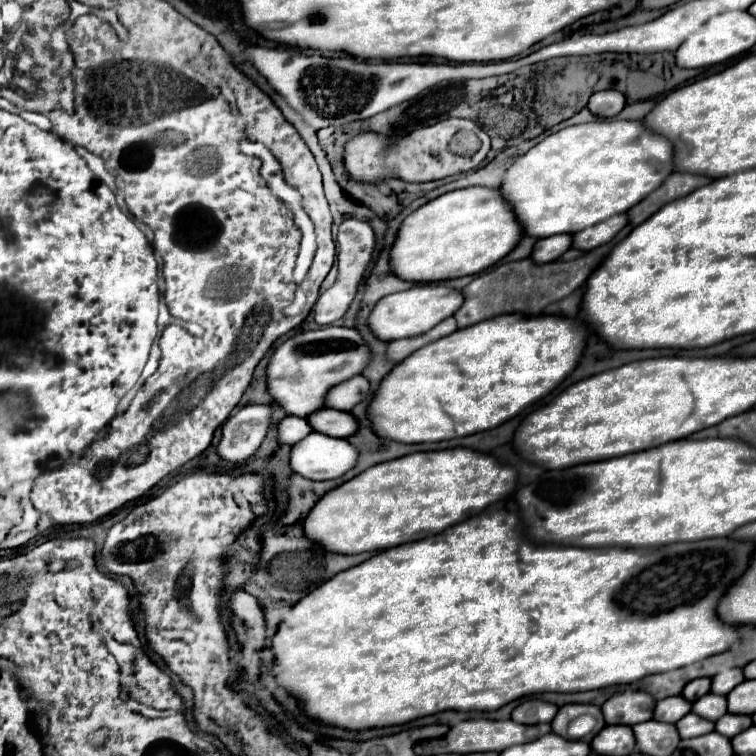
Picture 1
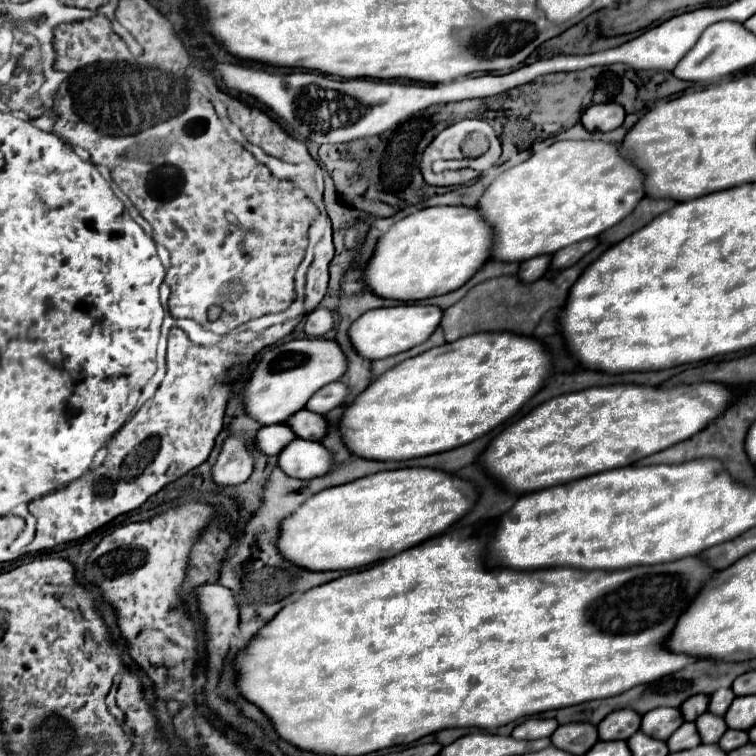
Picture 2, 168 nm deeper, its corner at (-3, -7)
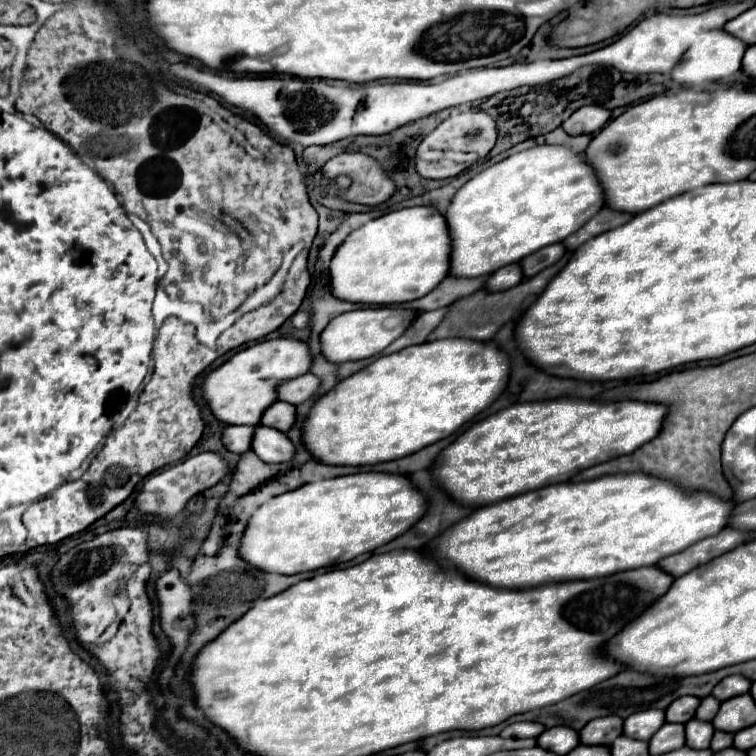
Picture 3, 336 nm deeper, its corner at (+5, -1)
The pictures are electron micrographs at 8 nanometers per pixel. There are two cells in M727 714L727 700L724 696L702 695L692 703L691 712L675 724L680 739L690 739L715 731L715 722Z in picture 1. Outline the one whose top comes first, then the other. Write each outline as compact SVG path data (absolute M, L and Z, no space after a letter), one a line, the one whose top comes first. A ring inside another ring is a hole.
M709 692L692 703L691 711L709 722L717 722L723 714L727 714L727 700L724 696Z
M689 712L675 724L680 739L690 739L709 734L715 731L715 722L698 717L694 712Z

